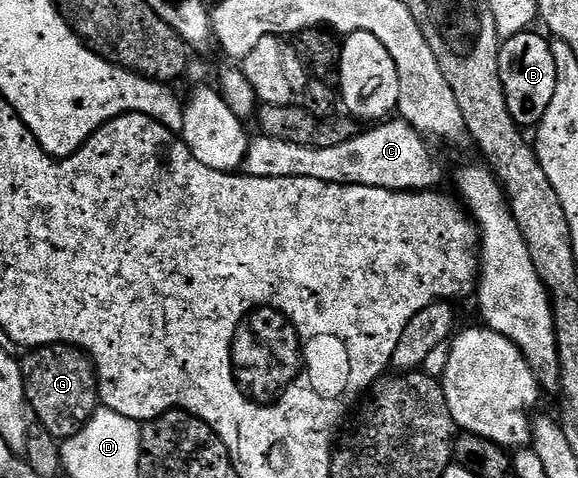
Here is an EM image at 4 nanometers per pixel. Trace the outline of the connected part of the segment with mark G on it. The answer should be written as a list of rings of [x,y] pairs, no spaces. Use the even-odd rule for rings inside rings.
[[[61,344],[39,346],[27,354],[30,355],[21,359],[21,365],[29,413],[53,438],[65,440],[76,436],[100,406],[94,363],[82,350]]]

